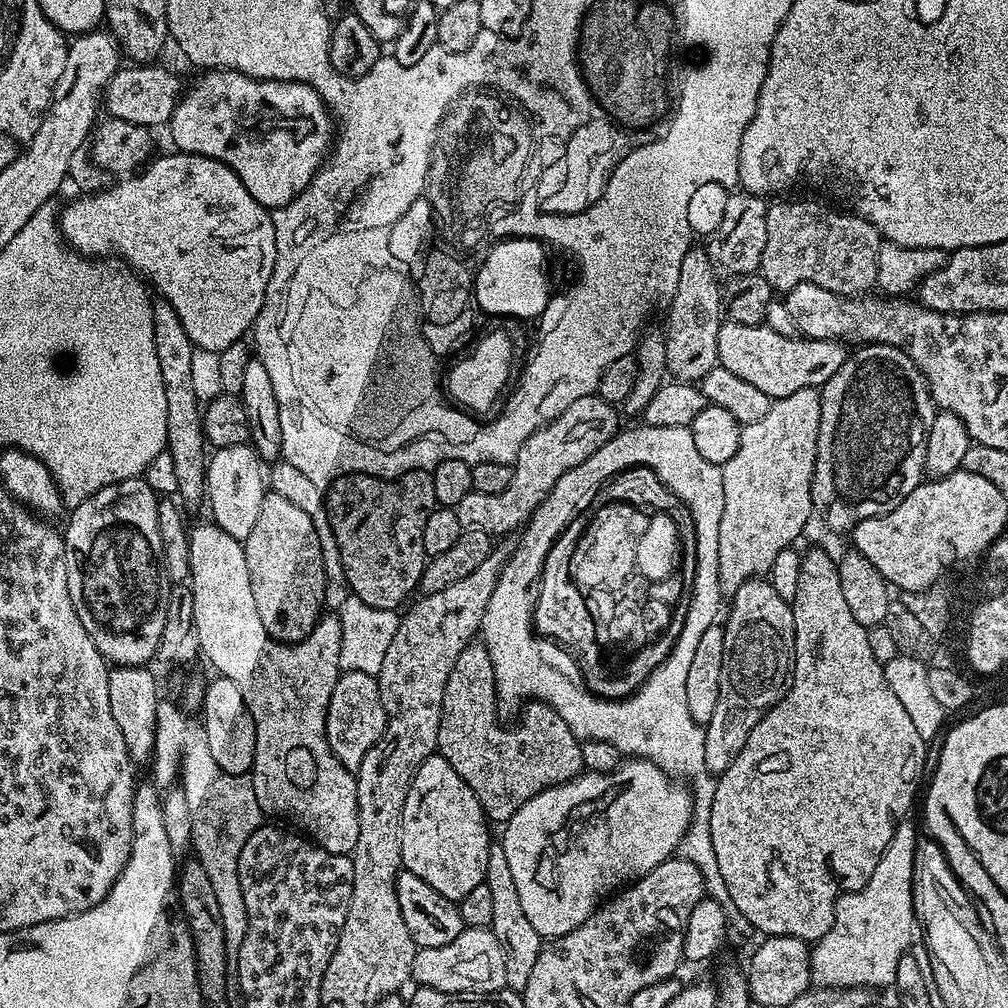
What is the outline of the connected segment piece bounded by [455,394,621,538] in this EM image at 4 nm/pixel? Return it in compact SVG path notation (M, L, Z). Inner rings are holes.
M598 394L578 398L560 416L548 421L538 429L518 450L513 477L506 490L493 496L484 496L472 491L455 506L456 517L461 529L466 532L487 532L493 538L504 538L507 532L523 529L536 515L537 509L547 500L554 482L562 478L574 466L586 462L590 454L600 450L605 442L617 435L621 427L616 417L617 409L607 404ZM500 536L500 537L499 537Z

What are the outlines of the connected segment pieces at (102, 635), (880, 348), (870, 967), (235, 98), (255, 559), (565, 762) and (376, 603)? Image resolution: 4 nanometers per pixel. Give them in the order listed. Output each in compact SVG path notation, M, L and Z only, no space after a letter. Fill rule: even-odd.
M147 479L123 480L98 490L89 500L83 500L82 503L75 505L71 512L72 517L68 520L68 532L66 528L63 537L64 557L66 558L66 582L70 590L74 610L78 614L86 634L90 634L90 638L96 644L96 649L103 654L105 661L116 666L147 665L149 663L147 660L151 661L158 650L158 642L162 638L162 626L166 626L166 606L170 602L174 587L172 581L168 579L168 571L164 565L164 543L162 542L162 534L158 530L158 493L150 487Z
M866 344L859 349L860 365L856 373L851 376L848 370L836 373L833 380L828 380L819 389L820 393L820 445L816 451L816 469L812 475L812 498L817 513L824 512L824 520L836 532L851 533L852 529L861 520L869 520L875 516L884 516L890 510L894 510L904 501L908 495L922 483L926 476L924 459L926 458L926 442L928 431L937 414L936 403L932 401L932 395L928 389L926 378L922 370L904 352L903 348L891 348L889 344Z
M868 889L856 892L845 892L836 900L835 922L830 930L818 940L811 949L812 984L824 990L847 990L850 988L875 988L874 986L891 987L896 983L898 962L911 947L912 932L916 927L915 908L913 902L904 904L904 908L880 908L876 912L876 904L868 908L872 900L868 900Z
M208 70L203 73L204 76L192 89L185 91L176 102L176 109L172 111L170 129L172 128L172 140L177 144L179 151L184 154L194 156L209 156L212 160L222 162L230 171L235 174L246 186L246 190L258 201L263 208L275 210L286 206L297 196L316 176L321 164L326 159L326 153L330 148L330 139L328 140L328 120L330 113L324 107L324 100L321 96L309 87L308 84L298 84L294 80L253 80L251 76L244 76L241 72L235 70Z
M265 491L258 522L254 522L254 530L250 530L242 543L246 570L250 574L250 590L254 590L254 602L262 618L262 626L266 626L266 630L275 640L285 644L296 644L305 640L314 630L316 621L321 619L320 607L324 604L324 588L326 589L324 563L310 514L306 514L306 510L298 510L298 506L282 498L282 494Z
M469 646L454 662L452 673L444 687L436 747L439 755L444 756L446 762L450 762L450 766L454 766L454 770L463 778L466 786L474 790L485 817L492 822L507 822L527 800L547 788L564 784L567 780L581 775L585 767L582 762L580 737L572 733L570 726L566 726L562 714L555 712L548 704L529 703L532 705L525 710L524 717L513 728L500 728L499 722L496 721L495 703L497 704L494 699L492 660L488 656L488 650L483 646Z
M421 470L419 472L407 472L398 477L397 480L384 480L381 476L374 476L366 472L350 472L346 476L339 476L333 484L328 485L324 497L324 505L330 518L330 526L334 530L334 538L340 547L340 557L344 562L344 578L351 595L362 598L366 606L374 606L378 610L396 610L399 604L411 594L417 591L420 583L420 575L424 572L426 557L422 546L422 530L426 530L426 518L438 507L436 495L434 494L434 482L432 481L431 471Z

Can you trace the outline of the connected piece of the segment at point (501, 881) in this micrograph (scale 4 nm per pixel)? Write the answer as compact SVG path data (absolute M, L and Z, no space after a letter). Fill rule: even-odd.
M493 843L488 849L488 865L484 883L490 886L490 894L494 901L494 918L490 930L496 935L504 951L506 985L511 991L523 993L526 982L530 982L530 970L534 970L534 962L538 962L542 938L538 934L538 930L534 930L534 926L530 926L530 918L522 910L522 901L518 898L514 878L510 875L510 865L506 863L503 843Z

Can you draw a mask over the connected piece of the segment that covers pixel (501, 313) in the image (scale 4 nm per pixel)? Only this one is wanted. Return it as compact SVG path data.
M498 242L496 256L500 260L500 292L492 293L490 290L492 280L488 277L489 267L480 264L476 272L476 286L480 305L484 307L484 316L497 316L500 319L499 327L504 330L524 328L525 325L531 329L534 322L542 318L542 310L546 308L546 288L542 278L542 258L546 256L544 246L538 242Z

